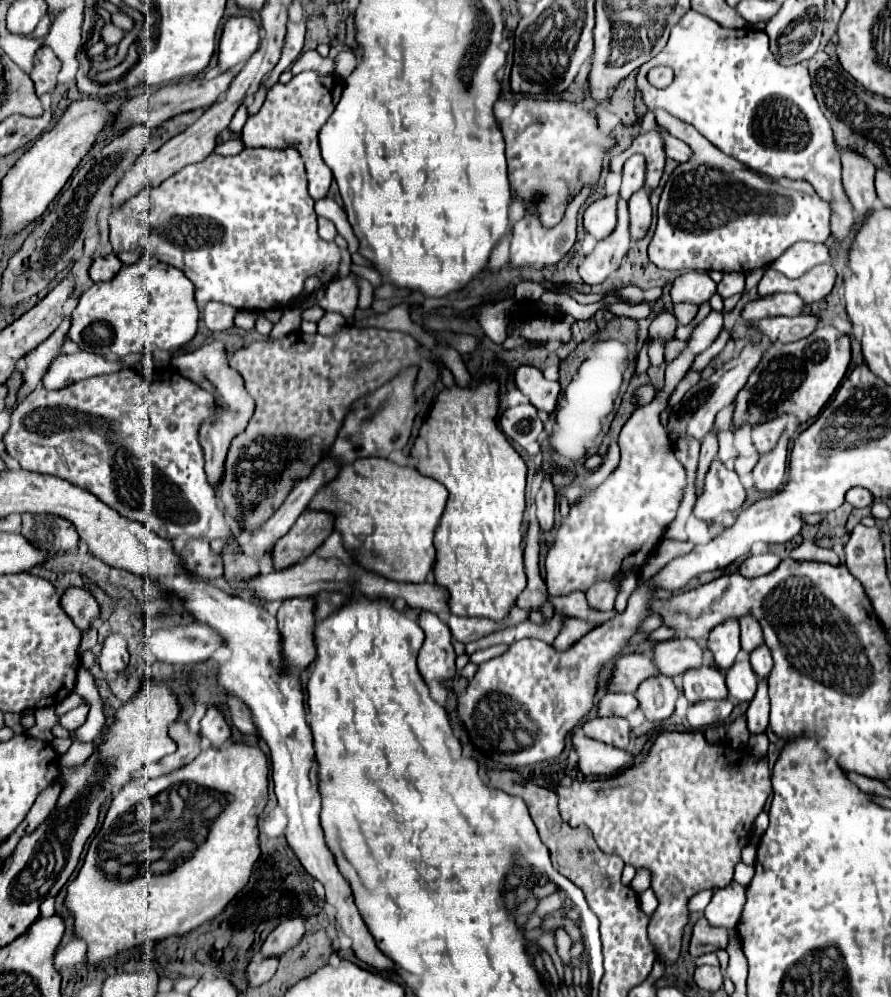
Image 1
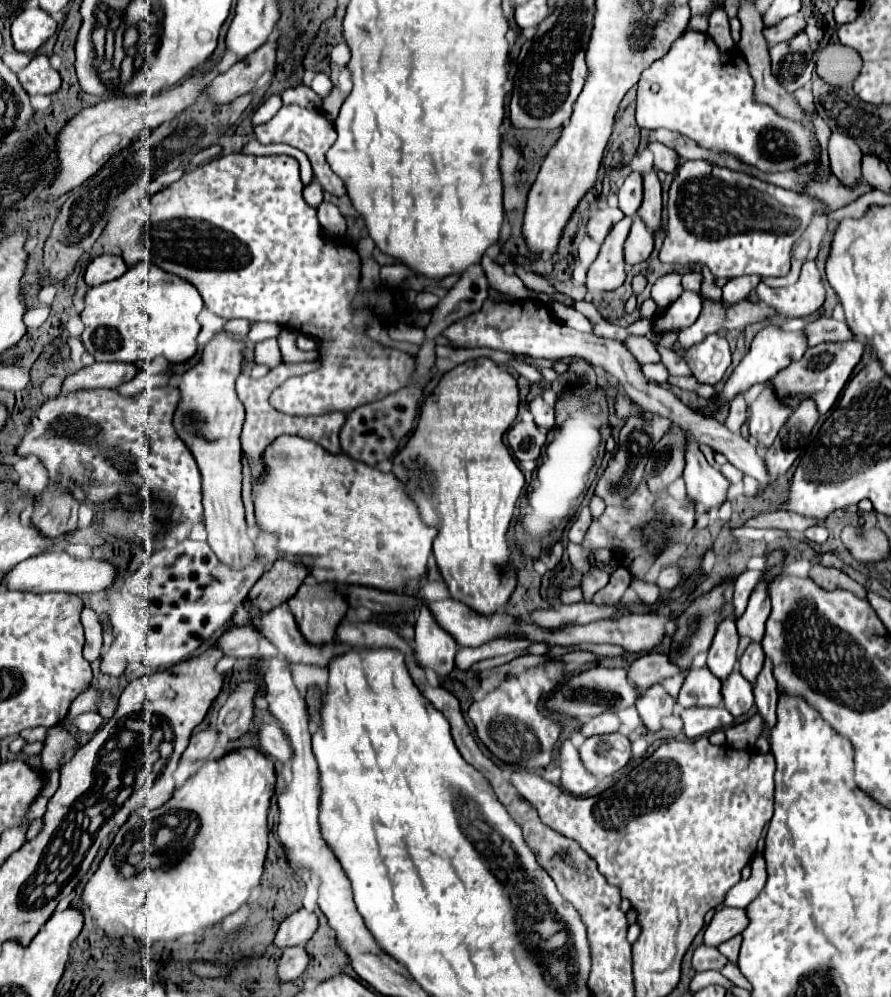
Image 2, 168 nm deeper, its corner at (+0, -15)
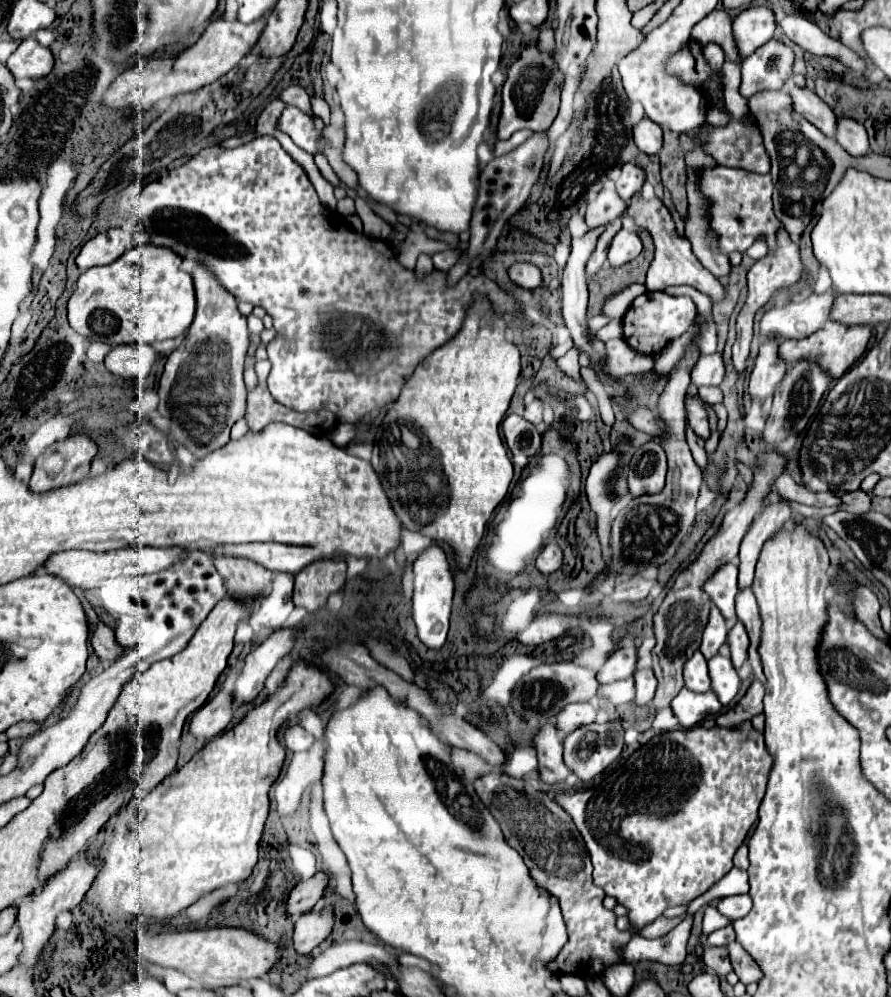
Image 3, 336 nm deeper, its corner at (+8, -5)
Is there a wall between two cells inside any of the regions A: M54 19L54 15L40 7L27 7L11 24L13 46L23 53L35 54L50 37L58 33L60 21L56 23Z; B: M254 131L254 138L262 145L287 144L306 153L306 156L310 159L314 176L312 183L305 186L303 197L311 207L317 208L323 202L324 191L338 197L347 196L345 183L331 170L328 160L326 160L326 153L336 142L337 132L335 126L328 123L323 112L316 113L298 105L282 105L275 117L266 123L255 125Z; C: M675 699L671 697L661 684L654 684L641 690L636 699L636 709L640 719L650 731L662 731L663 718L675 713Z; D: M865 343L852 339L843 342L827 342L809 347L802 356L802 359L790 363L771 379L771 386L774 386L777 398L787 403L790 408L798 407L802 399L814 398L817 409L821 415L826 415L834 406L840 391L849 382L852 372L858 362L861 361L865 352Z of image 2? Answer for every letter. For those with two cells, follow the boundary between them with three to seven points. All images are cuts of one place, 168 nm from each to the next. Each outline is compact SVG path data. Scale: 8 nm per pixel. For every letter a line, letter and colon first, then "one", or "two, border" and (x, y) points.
A: one
B: one
C: one
D: one

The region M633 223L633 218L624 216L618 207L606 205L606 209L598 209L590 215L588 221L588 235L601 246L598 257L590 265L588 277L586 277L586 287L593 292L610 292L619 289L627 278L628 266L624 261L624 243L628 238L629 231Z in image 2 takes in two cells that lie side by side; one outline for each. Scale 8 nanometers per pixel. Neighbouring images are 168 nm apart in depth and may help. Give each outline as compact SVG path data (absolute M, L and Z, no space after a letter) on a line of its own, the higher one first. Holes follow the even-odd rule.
M606 205L606 209L598 209L590 215L588 221L588 235L596 244L602 244L606 240L606 236L610 233L616 223L623 219L624 213L618 207L610 207Z
M623 217L610 230L606 240L600 244L601 249L594 263L590 265L586 287L593 292L610 292L619 289L627 278L628 266L624 261L624 243L628 238L633 218Z

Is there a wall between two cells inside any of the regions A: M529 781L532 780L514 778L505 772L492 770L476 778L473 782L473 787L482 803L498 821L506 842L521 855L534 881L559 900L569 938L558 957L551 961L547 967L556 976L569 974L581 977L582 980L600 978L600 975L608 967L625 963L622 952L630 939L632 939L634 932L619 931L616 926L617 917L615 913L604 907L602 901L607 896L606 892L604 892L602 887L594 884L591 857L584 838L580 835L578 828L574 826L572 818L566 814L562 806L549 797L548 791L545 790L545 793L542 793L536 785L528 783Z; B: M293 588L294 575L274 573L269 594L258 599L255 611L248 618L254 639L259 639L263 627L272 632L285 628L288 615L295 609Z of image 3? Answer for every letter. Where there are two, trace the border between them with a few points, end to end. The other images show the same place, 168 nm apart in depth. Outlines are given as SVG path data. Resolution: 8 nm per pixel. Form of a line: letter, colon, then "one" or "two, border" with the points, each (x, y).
A: one
B: one

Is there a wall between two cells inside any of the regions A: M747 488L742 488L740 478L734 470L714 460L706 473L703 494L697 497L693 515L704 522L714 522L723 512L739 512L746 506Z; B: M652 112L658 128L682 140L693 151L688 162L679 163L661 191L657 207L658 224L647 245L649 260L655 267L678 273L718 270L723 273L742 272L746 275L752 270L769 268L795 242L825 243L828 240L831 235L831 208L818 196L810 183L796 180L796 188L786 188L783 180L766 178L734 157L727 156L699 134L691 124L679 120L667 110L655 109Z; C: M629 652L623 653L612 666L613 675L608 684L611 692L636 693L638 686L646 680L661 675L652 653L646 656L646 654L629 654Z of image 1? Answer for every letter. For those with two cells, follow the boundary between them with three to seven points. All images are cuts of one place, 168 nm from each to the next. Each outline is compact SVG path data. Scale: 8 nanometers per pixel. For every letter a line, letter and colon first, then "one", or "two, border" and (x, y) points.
A: one
B: one
C: one

